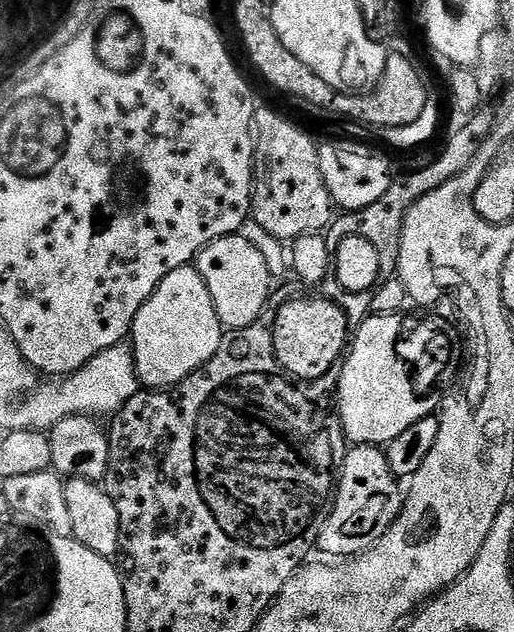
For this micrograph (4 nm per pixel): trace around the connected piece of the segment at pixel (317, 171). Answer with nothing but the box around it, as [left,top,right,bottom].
[251,107,334,243]

